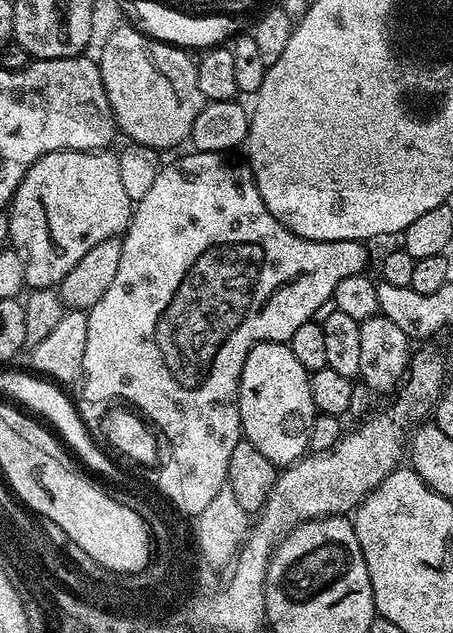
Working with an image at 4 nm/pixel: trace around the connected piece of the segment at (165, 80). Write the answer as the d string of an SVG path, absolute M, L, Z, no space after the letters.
M128 23L122 25L121 29L114 30L105 39L104 46L100 49L100 57L98 56L102 83L106 87L106 99L110 99L119 132L123 136L125 133L129 142L161 151L185 144L191 135L191 128L194 127L195 117L206 104L202 91L198 91L198 75L193 54L176 45L156 41Z

